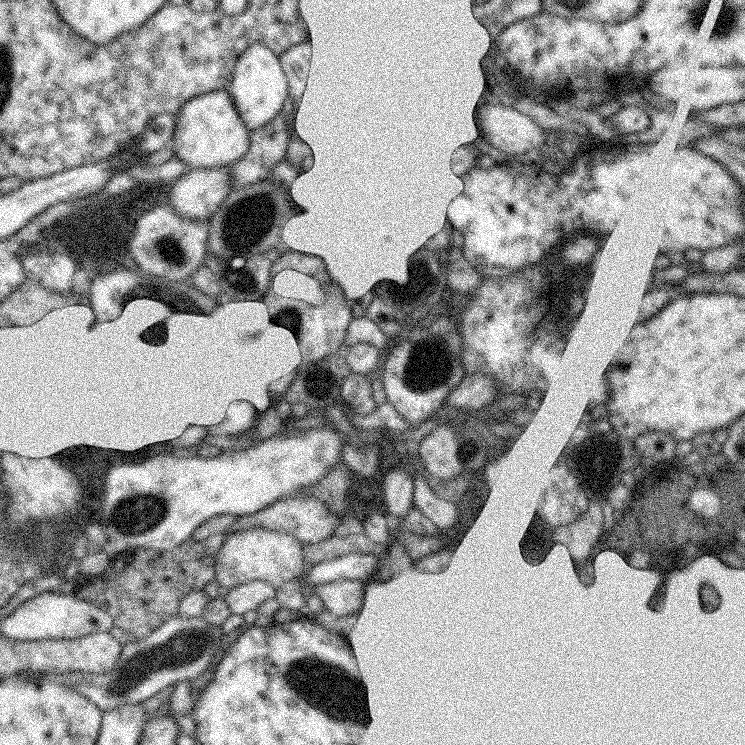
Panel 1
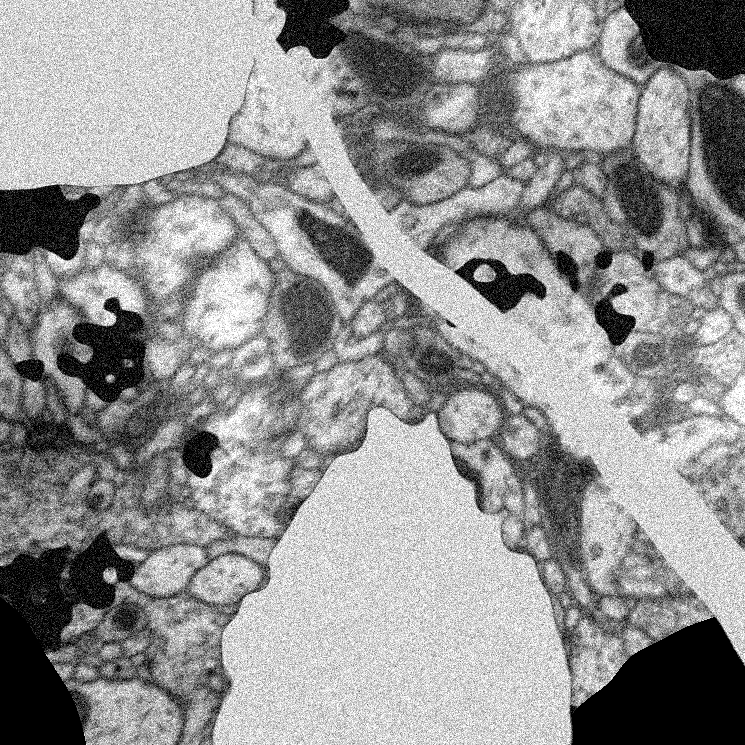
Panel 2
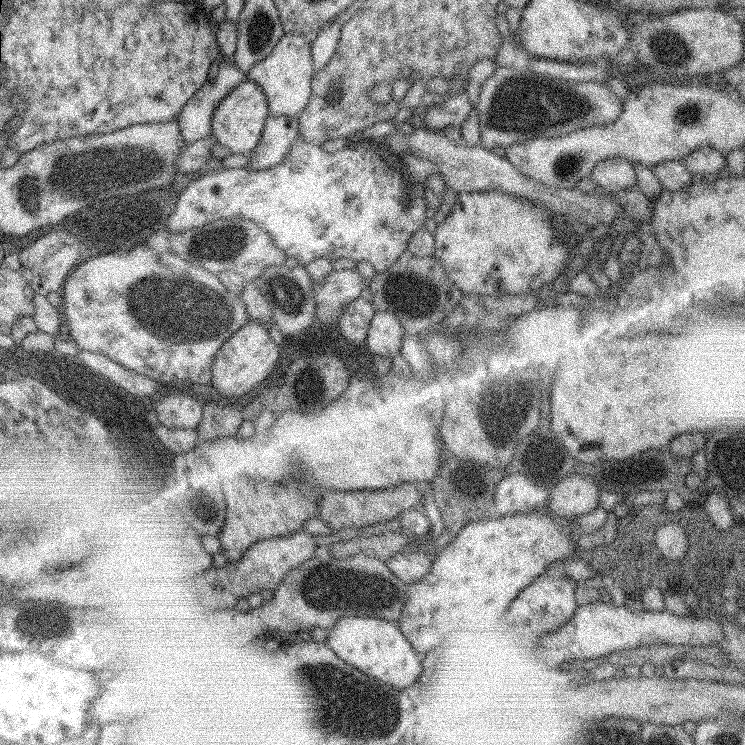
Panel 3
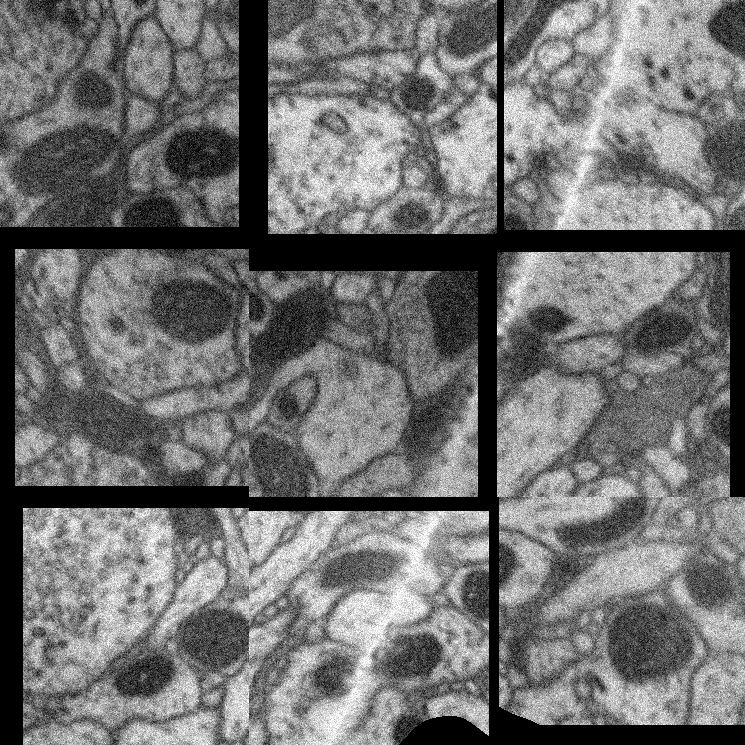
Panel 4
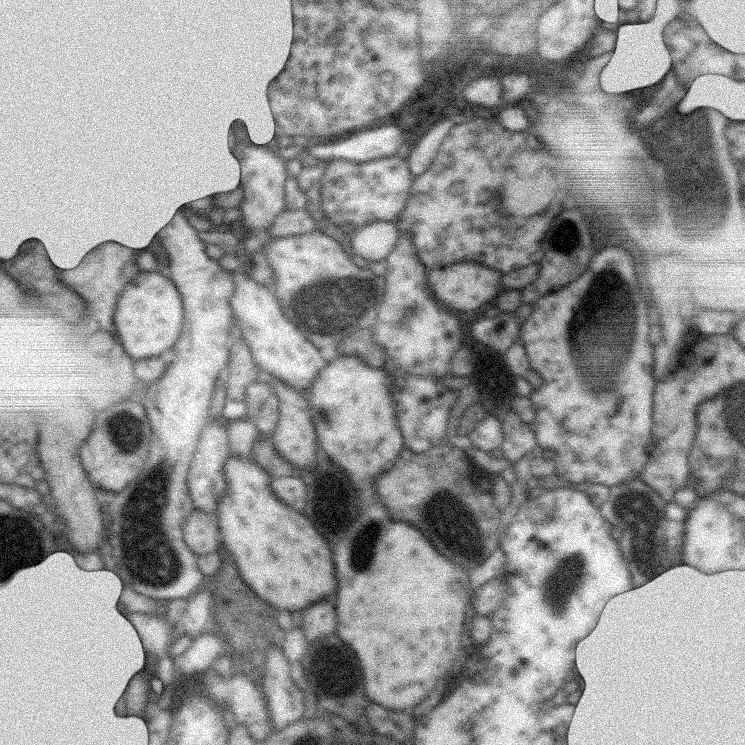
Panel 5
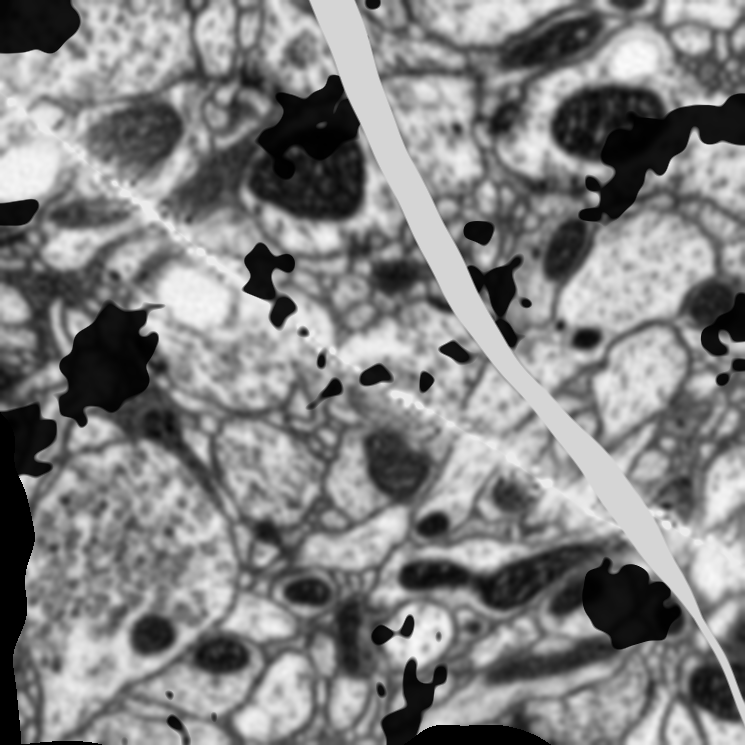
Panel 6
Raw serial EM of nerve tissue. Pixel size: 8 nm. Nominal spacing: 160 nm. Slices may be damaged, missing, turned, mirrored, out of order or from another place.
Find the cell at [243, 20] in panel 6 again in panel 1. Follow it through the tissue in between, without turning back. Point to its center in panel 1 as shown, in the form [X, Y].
[198, 194]

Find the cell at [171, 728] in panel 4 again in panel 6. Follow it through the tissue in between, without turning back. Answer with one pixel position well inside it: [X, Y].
[287, 699]

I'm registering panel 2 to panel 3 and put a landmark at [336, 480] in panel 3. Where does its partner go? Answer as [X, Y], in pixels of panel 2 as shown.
[545, 248]

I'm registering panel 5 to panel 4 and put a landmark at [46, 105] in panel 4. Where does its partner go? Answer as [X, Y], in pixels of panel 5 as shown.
[708, 170]

